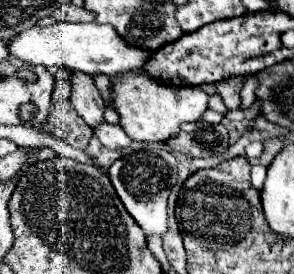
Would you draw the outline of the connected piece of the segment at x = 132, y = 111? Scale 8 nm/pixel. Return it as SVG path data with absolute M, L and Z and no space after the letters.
M148 72L118 74L110 82L112 106L120 116L122 130L138 142L164 142L174 136L184 122L200 120L208 108L208 94L198 86L172 86L154 80Z

